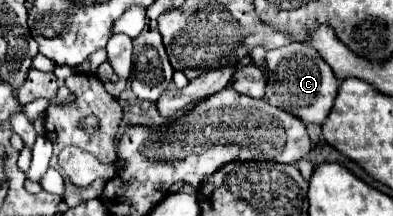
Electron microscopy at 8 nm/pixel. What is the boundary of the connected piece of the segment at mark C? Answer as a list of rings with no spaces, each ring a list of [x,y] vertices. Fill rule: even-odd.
[[[294,42],[276,50],[266,52],[268,60],[268,84],[266,84],[266,100],[272,106],[278,106],[286,112],[292,112],[298,116],[302,122],[316,122],[322,124],[334,104],[334,98],[338,94],[340,82],[336,80],[332,68],[312,50],[310,46],[302,42]]]

